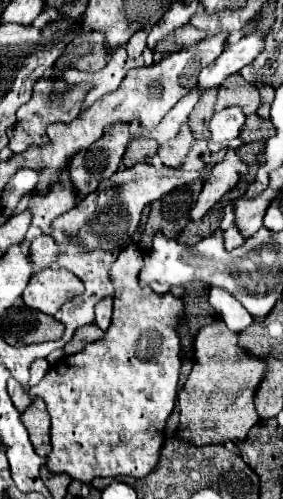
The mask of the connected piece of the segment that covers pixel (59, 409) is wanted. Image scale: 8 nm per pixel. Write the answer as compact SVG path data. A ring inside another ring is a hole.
M126 245L110 267L110 281L114 285L114 315L106 335L88 343L80 353L64 357L52 365L44 379L28 391L30 395L42 397L48 405L52 451L46 457L46 465L52 473L68 473L72 479L82 483L90 483L96 477L120 475L142 479L148 477L158 463L160 449L164 445L164 427L178 395L182 359L176 323L178 311L182 311L184 305L182 299L172 293L158 295L150 287L142 289L138 285L138 269L142 269L142 251L138 245Z

